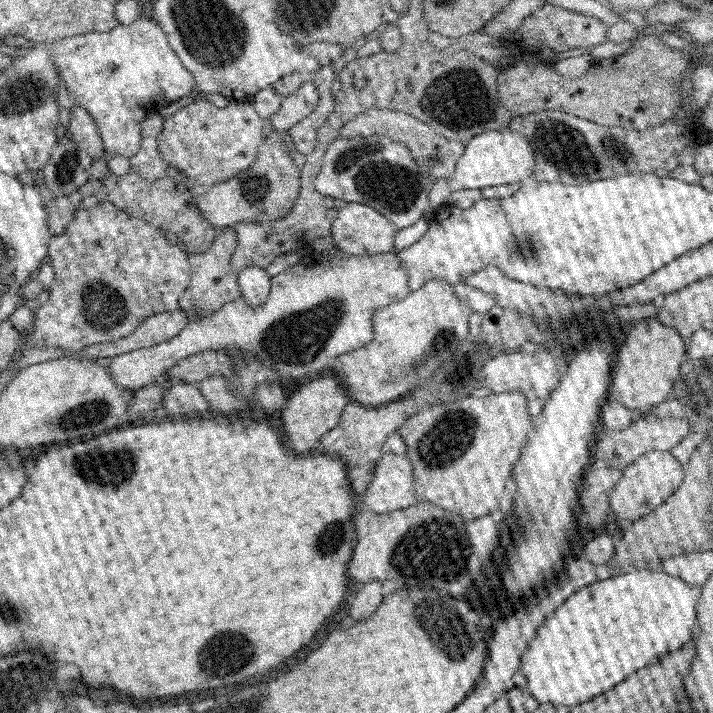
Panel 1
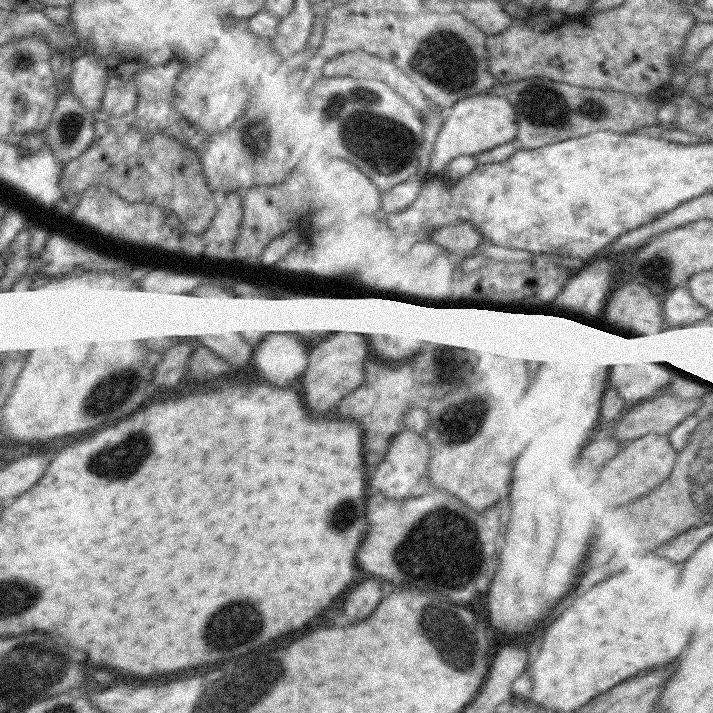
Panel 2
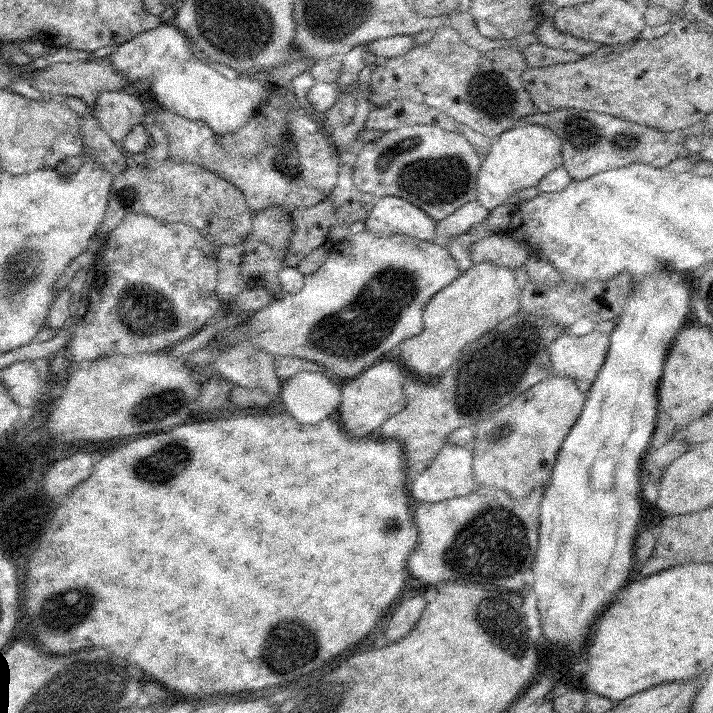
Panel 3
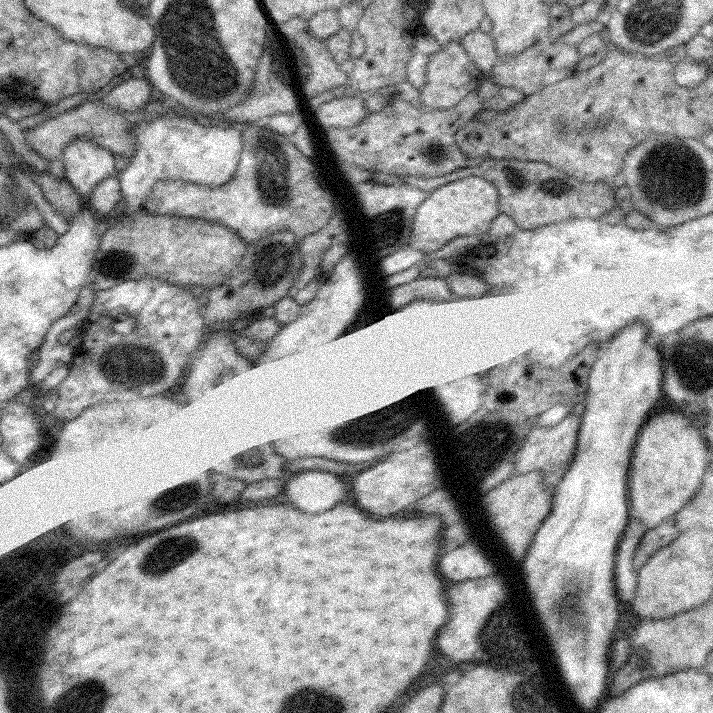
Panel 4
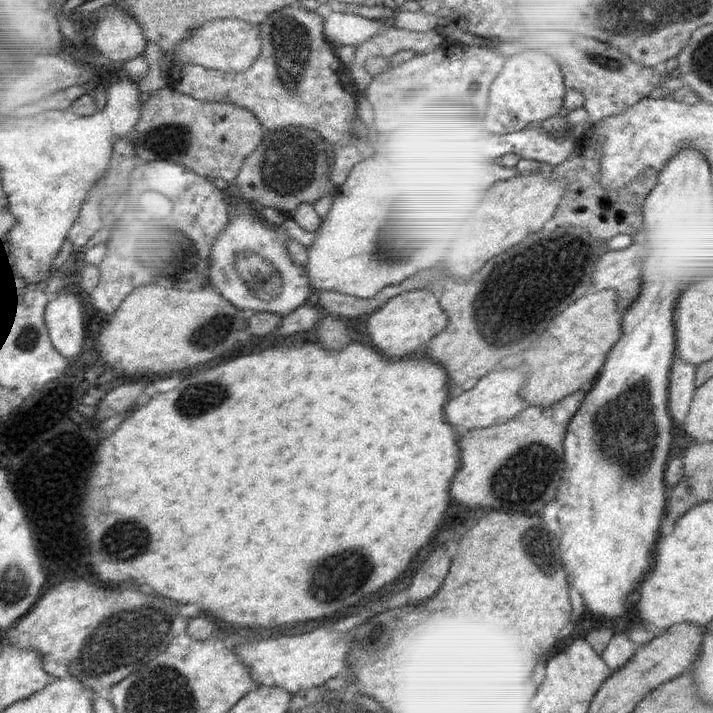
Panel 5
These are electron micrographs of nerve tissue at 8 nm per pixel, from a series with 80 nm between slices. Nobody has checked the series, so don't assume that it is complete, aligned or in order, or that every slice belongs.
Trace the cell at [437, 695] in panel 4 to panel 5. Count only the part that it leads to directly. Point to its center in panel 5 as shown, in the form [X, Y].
[427, 580]

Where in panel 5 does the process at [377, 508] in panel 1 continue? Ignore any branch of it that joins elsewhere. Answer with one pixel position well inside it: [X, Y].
[494, 401]

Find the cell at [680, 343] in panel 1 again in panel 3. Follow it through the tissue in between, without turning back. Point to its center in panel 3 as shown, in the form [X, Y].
[697, 373]

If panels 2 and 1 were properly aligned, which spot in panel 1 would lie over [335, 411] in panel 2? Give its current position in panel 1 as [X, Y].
[325, 442]

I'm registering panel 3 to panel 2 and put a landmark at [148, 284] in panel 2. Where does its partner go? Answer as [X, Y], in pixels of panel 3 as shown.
[178, 364]

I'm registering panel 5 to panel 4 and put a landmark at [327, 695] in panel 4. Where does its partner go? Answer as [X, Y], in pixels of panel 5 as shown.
[348, 561]

